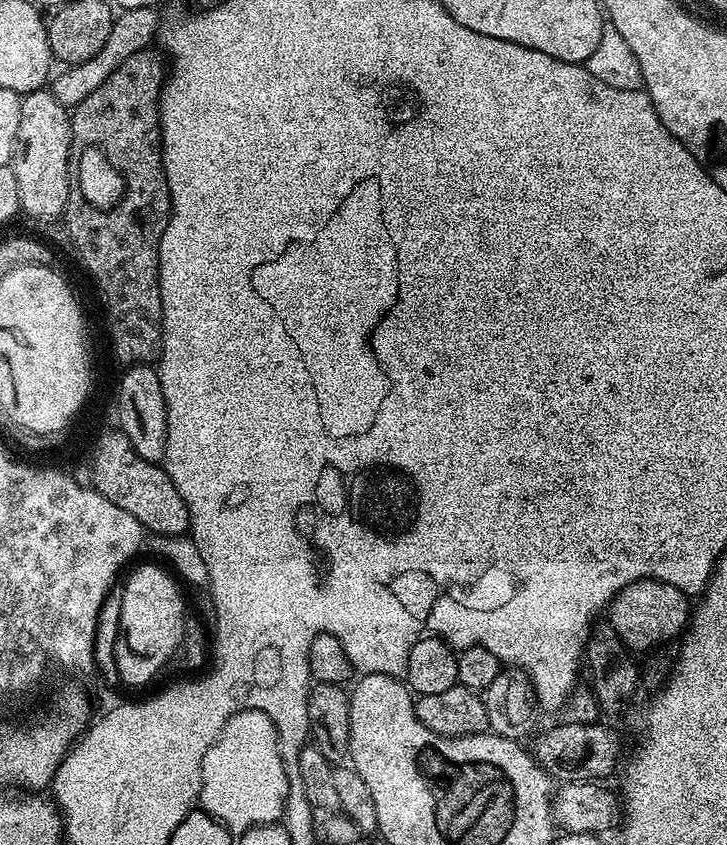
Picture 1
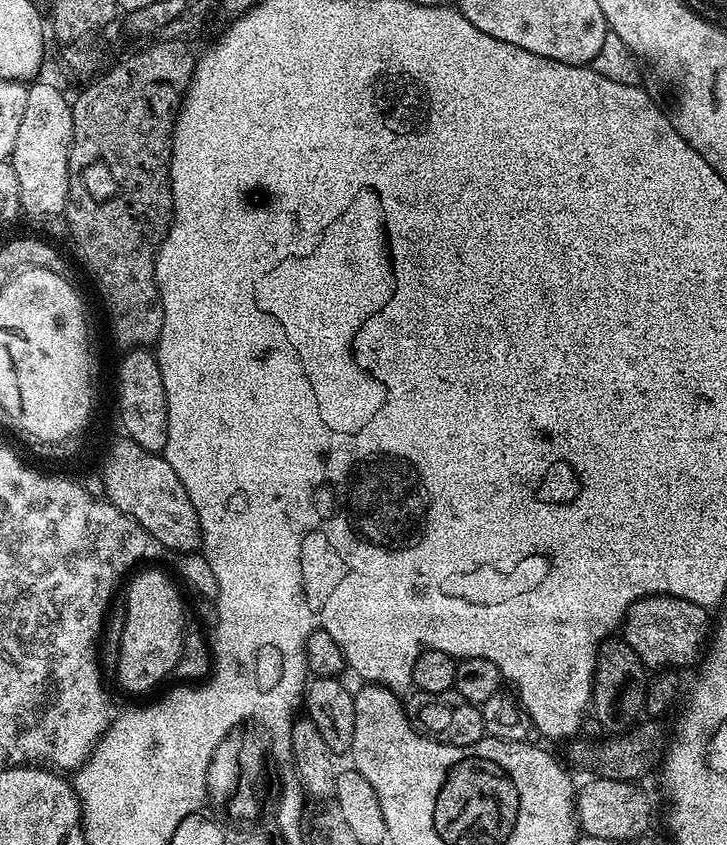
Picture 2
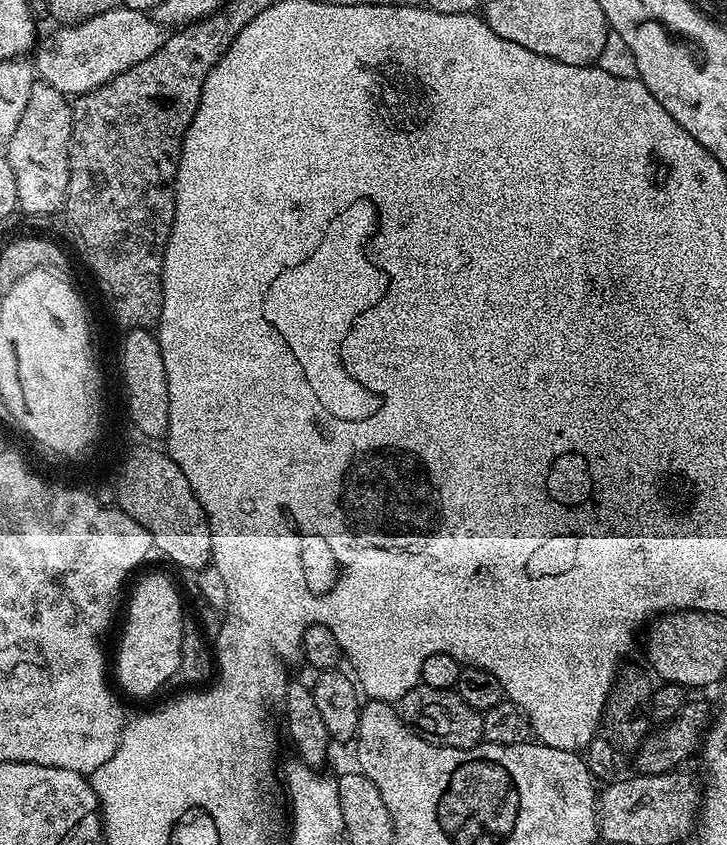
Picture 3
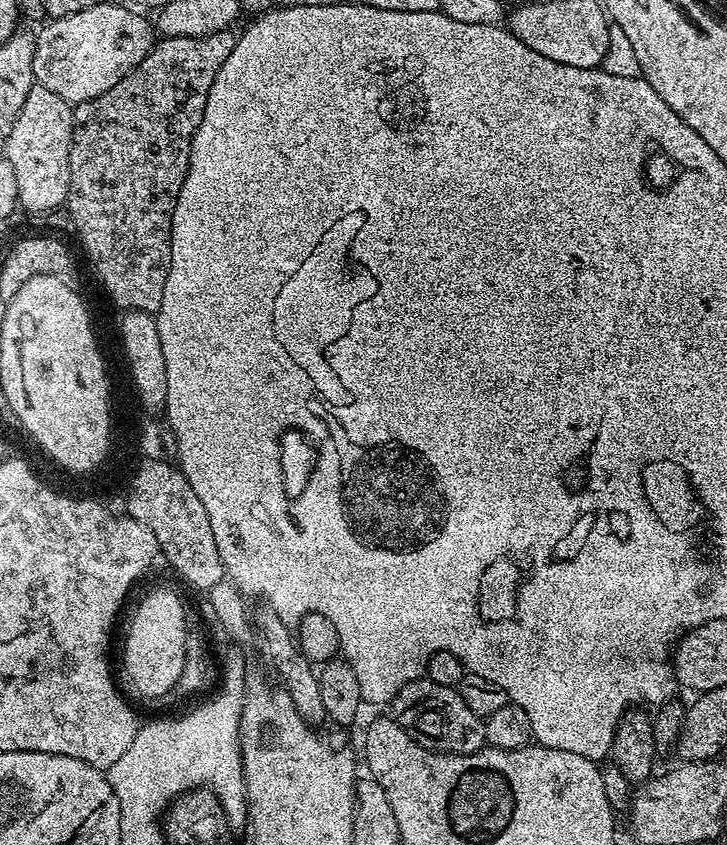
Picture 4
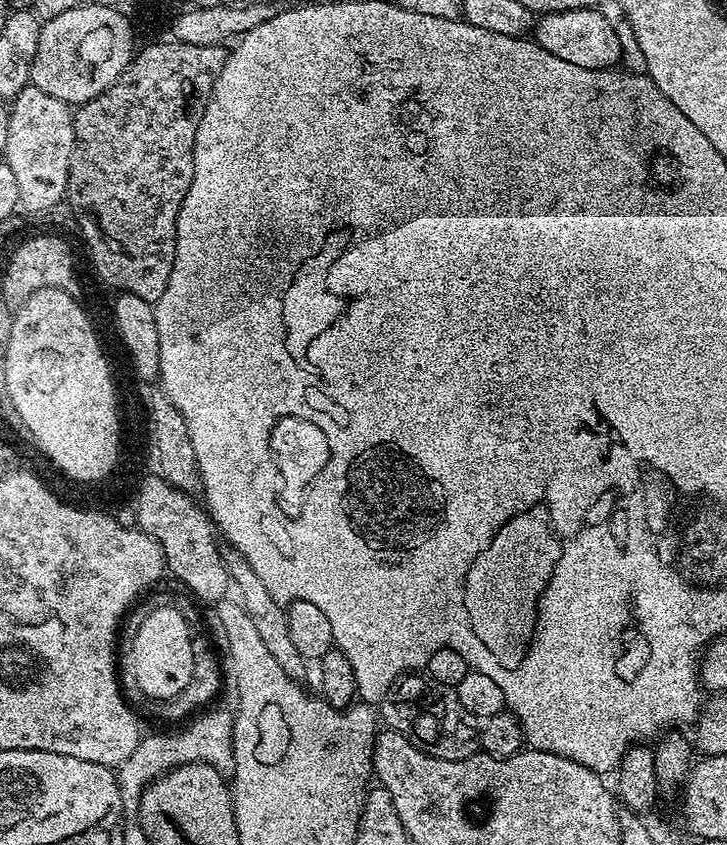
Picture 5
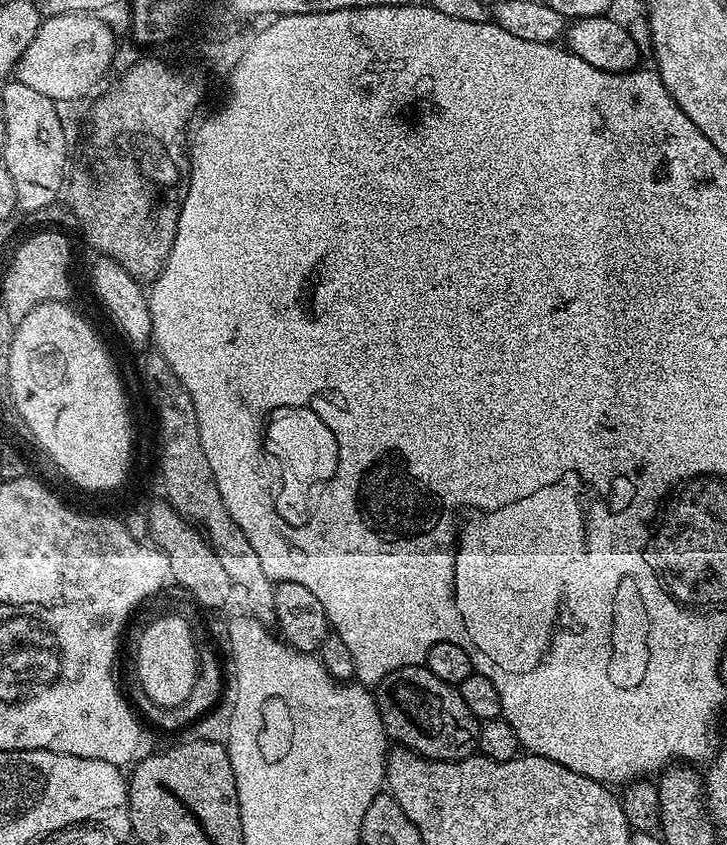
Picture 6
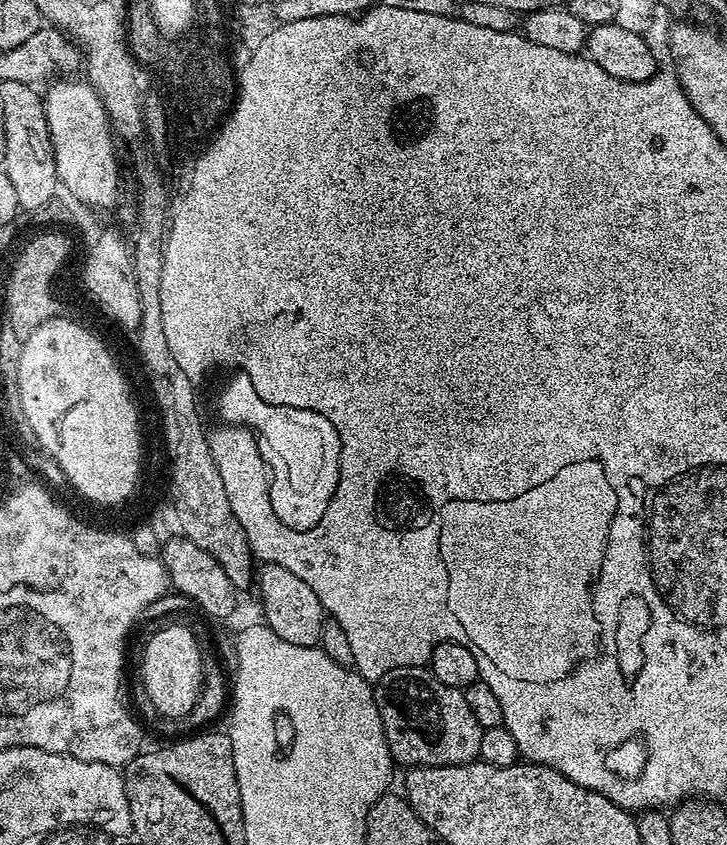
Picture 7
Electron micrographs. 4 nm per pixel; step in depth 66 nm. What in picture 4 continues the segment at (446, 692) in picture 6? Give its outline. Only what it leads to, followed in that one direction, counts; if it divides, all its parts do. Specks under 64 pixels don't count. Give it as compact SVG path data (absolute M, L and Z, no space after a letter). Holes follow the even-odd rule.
M427 678L412 680L406 686L402 686L402 690L398 690L398 694L392 699L390 711L392 711L390 712L391 719L396 720L398 726L402 726L402 730L406 730L406 734L410 734L410 738L414 738L414 742L418 742L418 746L431 752L473 756L475 752L485 747L484 720L478 714L474 714L474 710L470 710L470 706L466 706L466 702L462 702L456 688L438 686L438 682Z

